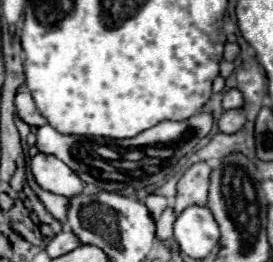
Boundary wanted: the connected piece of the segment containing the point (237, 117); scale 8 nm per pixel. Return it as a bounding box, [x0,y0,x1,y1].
[218,110,246,134]

